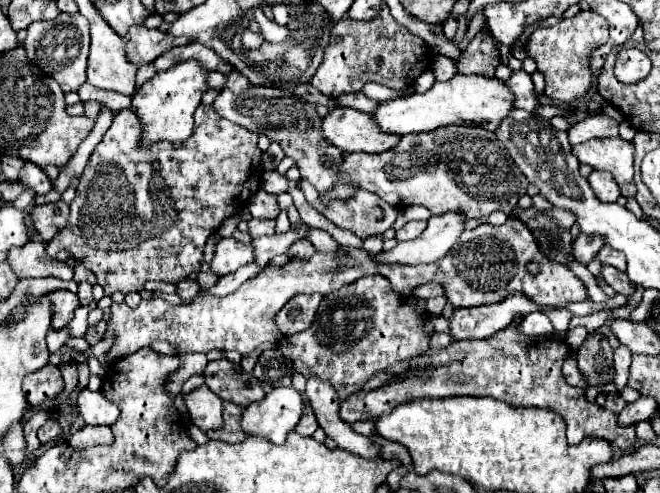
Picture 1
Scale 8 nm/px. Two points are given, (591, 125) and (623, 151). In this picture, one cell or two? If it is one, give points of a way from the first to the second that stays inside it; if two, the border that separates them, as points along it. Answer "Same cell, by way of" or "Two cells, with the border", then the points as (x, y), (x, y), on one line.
Two cells, with the border (572, 147), (578, 144), (582, 144), (582, 142), (593, 140), (594, 138), (619, 137)

